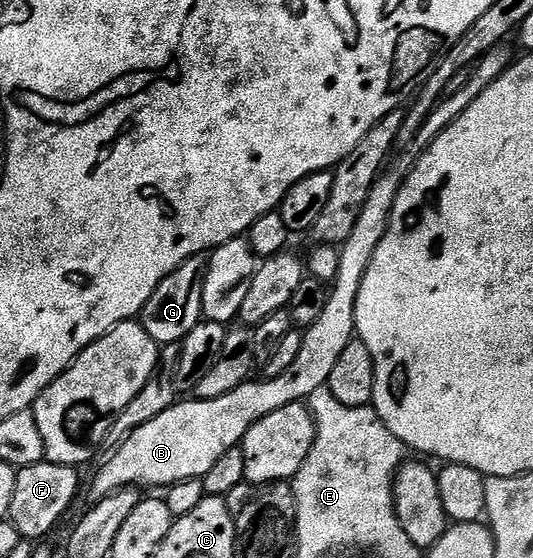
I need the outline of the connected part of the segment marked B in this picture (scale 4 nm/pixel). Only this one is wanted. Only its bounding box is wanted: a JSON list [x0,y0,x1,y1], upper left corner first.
[89,44,515,499]

